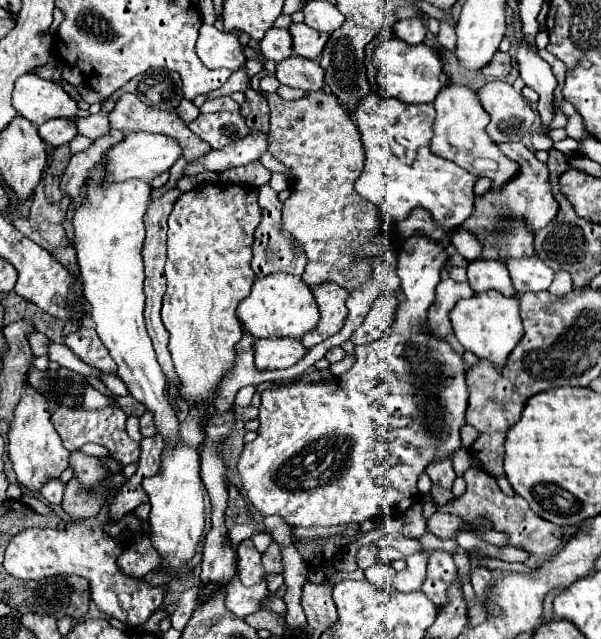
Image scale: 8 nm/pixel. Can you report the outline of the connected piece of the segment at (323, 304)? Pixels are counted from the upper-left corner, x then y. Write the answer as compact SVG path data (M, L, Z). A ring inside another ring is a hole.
M331 282L317 284L311 290L313 290L313 296L315 296L319 312L321 312L321 322L315 330L307 332L301 338L303 346L307 346L307 348L323 342L325 338L337 334L343 328L345 318L347 318L345 300L349 296L349 292L345 288L339 288L339 284L331 284Z

